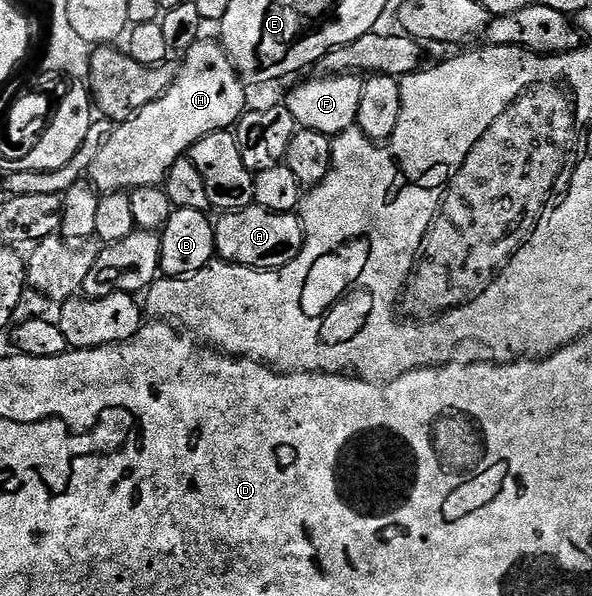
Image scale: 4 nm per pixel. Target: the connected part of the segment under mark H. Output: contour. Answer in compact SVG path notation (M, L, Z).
M199 40L191 50L185 51L183 58L186 59L180 62L178 76L164 96L140 108L140 112L133 114L127 122L115 125L104 148L100 148L96 160L90 166L88 178L99 195L129 192L145 186L162 186L178 158L189 155L190 149L200 139L209 134L215 134L217 130L230 130L242 117L248 106L247 87L238 77L238 70L227 56L225 48L217 41L206 41Z

